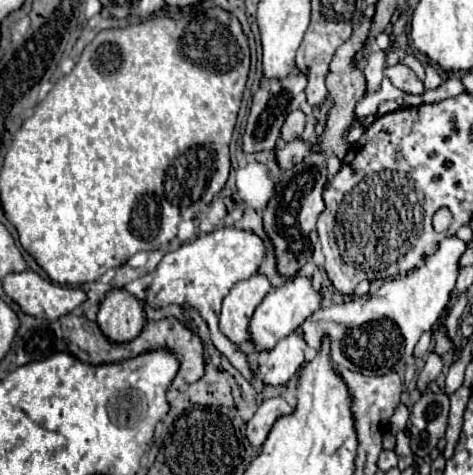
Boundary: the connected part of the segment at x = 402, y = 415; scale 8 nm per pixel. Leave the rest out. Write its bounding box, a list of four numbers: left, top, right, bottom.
[390,404,408,434]

